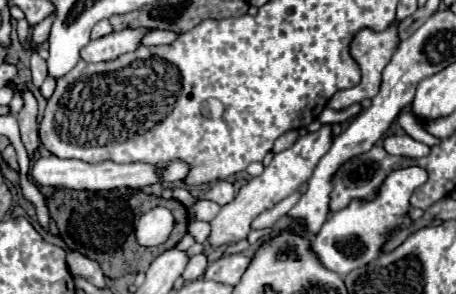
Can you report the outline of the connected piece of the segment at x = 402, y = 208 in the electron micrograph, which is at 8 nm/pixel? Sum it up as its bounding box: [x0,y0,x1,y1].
[312,165,426,275]

